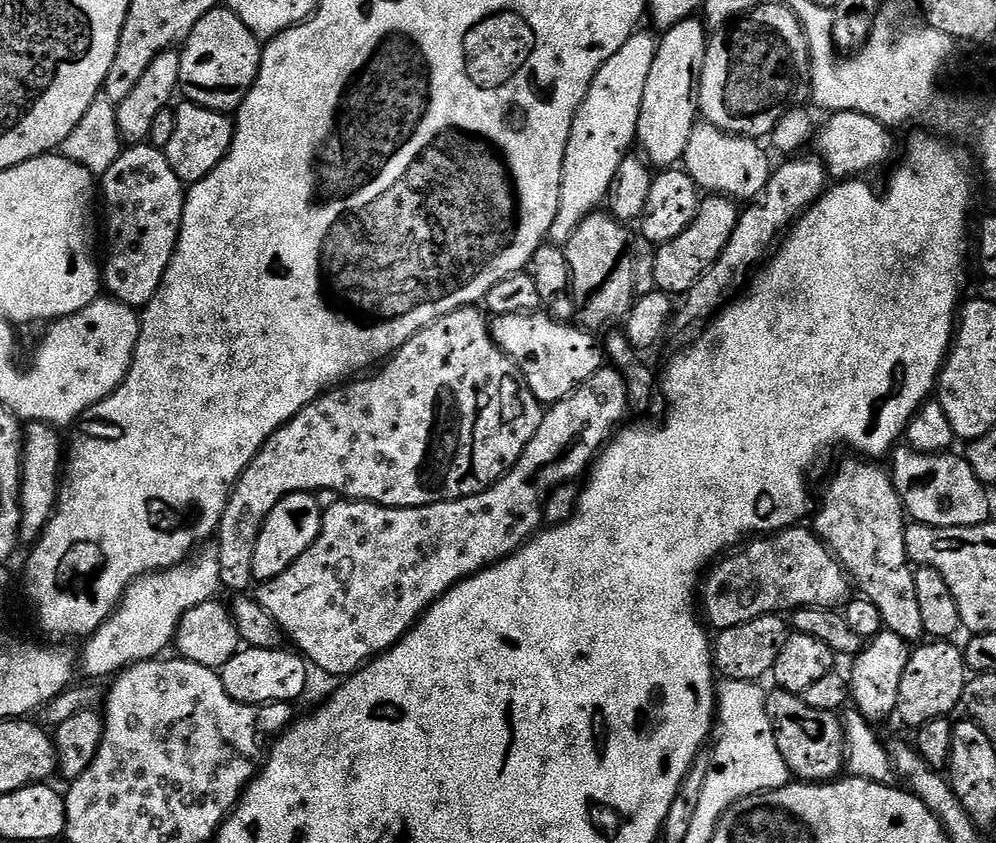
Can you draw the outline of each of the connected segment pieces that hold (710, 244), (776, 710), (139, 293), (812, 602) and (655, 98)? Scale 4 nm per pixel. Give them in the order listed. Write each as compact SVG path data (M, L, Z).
M708 194L701 199L700 209L694 222L670 242L655 249L654 278L659 291L667 292L673 298L683 297L714 266L722 254L726 242L736 229L738 208L726 196Z
M779 690L768 692L768 713L778 750L782 750L788 771L797 781L823 784L835 781L845 771L845 725L837 713L814 710L814 706L806 706L803 695Z
M141 142L121 151L114 166L102 174L102 200L103 196L108 203L108 261L102 264L103 287L111 299L121 300L137 310L143 309L163 286L172 255L176 253L180 227L184 221L186 186L178 174L174 174L163 148Z
M793 526L753 539L735 554L725 555L703 581L702 612L713 629L723 630L742 626L754 618L788 614L798 608L839 609L847 605L853 592L849 574L833 550L815 531Z
M700 18L678 22L678 26L667 29L659 37L656 57L650 66L650 78L646 80L636 140L639 151L653 165L660 164L656 166L661 169L671 169L683 161L690 136L696 129L700 116L702 66L706 62L709 39L709 29Z

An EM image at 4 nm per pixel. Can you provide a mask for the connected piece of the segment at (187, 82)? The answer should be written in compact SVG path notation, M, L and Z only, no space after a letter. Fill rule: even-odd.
M227 6L215 8L194 28L180 52L182 92L193 104L232 114L244 103L260 74L261 41Z

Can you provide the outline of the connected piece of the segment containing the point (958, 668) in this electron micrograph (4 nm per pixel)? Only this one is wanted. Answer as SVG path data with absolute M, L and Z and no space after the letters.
M937 640L924 642L908 657L906 674L902 674L902 686L898 694L896 712L913 730L919 730L932 720L943 720L951 717L952 711L961 707L964 699L964 688L970 679L965 649L956 642Z

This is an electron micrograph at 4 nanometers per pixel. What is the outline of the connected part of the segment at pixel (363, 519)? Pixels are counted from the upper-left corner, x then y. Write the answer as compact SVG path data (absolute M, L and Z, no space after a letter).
M602 366L572 395L551 405L545 411L534 438L526 446L526 450L522 450L516 465L494 487L487 488L485 492L479 492L461 500L443 500L437 504L427 504L421 508L387 508L381 504L370 504L367 500L341 498L336 506L329 508L328 512L324 513L324 526L320 531L320 537L314 542L314 546L310 546L310 550L306 550L306 554L302 554L302 558L294 561L278 578L259 585L258 599L261 606L272 615L274 622L278 622L285 637L297 644L295 647L299 649L313 669L321 668L326 675L340 676L339 678L347 678L356 672L361 672L372 660L384 652L388 652L404 636L407 636L416 623L420 621L421 616L431 608L432 604L440 597L445 596L455 584L460 583L461 580L467 580L468 577L484 571L491 565L500 563L508 556L515 556L537 532L541 531L542 525L545 523L544 505L547 504L548 496L553 488L560 488L564 484L579 481L579 476L582 475L581 477L583 477L595 465L602 449L612 439L618 426L625 423L624 415L627 412L630 412L630 405L627 386L624 385L622 374L614 367Z

